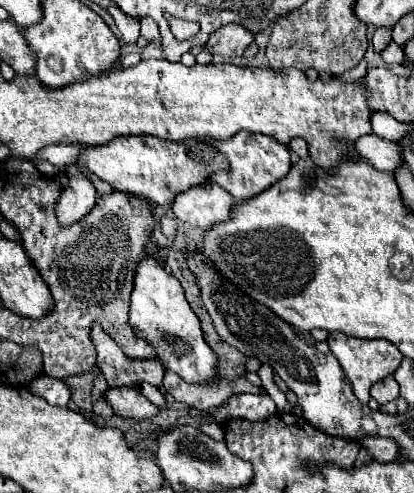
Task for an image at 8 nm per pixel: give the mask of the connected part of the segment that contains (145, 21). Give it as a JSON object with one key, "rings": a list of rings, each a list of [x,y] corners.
{"rings":[[[140,18],[140,34],[148,40],[148,42],[156,42],[160,38],[160,32],[158,32],[158,24],[152,20],[152,18]]]}

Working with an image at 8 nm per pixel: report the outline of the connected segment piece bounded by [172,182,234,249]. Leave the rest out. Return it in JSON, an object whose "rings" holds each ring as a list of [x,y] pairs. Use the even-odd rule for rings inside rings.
{"rings":[[[202,184],[202,186],[192,186],[190,190],[176,194],[172,202],[172,212],[176,214],[178,220],[188,223],[192,227],[192,236],[196,242],[188,249],[195,249],[200,244],[202,234],[212,224],[222,222],[230,216],[230,210],[234,206],[232,196],[222,190],[218,184]]]}

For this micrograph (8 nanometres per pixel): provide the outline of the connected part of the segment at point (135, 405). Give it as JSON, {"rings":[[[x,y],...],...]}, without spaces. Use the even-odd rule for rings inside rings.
{"rings":[[[108,388],[104,392],[104,398],[112,406],[114,414],[122,418],[148,420],[158,412],[158,408],[150,400],[146,400],[136,388]]]}

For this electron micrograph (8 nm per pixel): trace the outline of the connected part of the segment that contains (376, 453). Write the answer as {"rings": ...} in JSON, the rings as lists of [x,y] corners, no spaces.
{"rings":[[[364,436],[362,440],[358,440],[358,444],[362,444],[376,462],[394,462],[398,460],[398,446],[394,446],[394,442],[390,442],[390,438],[378,438],[378,436]]]}

